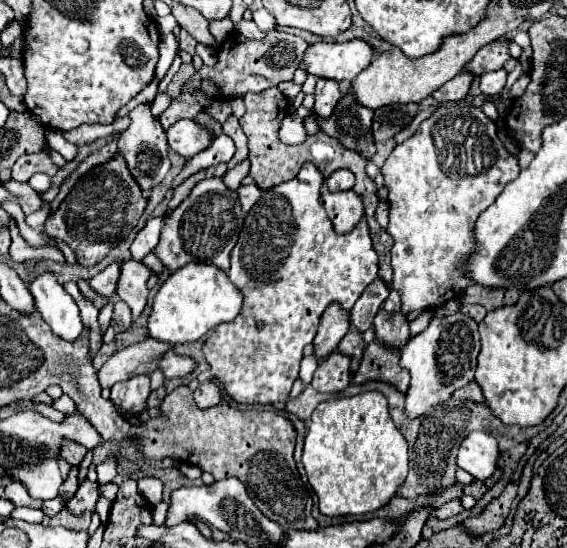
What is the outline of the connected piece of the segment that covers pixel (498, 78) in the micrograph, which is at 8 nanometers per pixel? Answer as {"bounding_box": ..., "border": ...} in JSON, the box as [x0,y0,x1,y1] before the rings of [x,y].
{"bounding_box":[481,70,507,96],"border":[[[495,70],[495,72],[487,72],[481,76],[481,92],[495,96],[505,88],[505,80],[507,80],[507,72],[505,70]]]}

